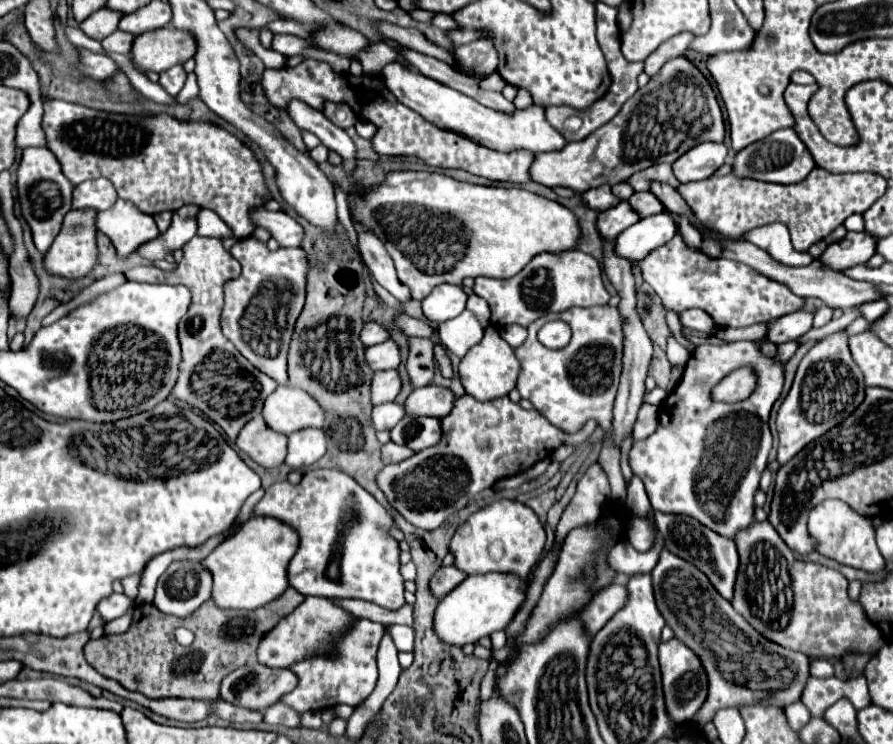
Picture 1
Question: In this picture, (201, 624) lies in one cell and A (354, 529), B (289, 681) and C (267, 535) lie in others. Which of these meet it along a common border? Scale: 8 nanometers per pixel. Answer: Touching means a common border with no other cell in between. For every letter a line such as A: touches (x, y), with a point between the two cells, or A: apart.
A: touches (297, 591)
B: touches (230, 673)
C: touches (246, 609)

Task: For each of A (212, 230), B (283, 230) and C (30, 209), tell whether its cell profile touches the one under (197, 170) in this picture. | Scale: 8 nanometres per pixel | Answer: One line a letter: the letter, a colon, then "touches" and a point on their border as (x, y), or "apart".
A: touches (220, 218)
B: touches (250, 217)
C: touches (59, 165)

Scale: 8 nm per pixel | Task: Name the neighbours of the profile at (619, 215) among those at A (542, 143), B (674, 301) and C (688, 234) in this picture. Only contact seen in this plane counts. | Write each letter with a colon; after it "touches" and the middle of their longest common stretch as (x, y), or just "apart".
A: apart
B: apart
C: apart

